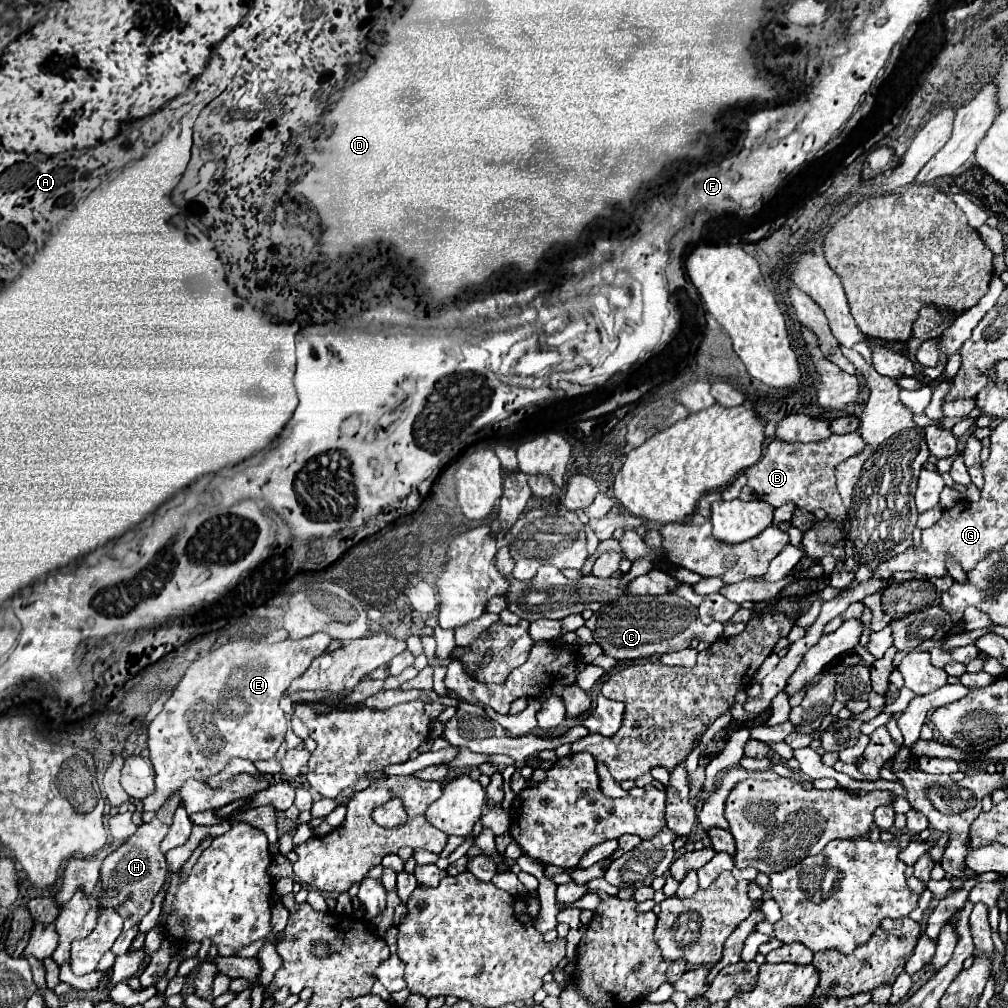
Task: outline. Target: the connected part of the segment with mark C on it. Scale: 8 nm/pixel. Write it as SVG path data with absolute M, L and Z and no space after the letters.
M620 596L610 604L602 606L586 626L594 634L594 642L602 646L606 656L616 660L636 660L652 654L678 652L688 648L690 640L696 638L709 644L722 638L723 624L712 622L704 625L698 618L698 608L678 596Z

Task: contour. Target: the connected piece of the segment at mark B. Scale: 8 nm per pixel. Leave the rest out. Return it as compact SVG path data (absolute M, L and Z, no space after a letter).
M850 432L850 434L832 434L830 438L822 440L822 442L784 442L774 438L762 458L750 466L744 474L748 478L748 486L754 490L754 494L764 500L770 502L774 508L782 506L784 502L792 500L796 506L814 512L816 508L824 508L826 514L830 518L836 518L838 522L844 518L846 508L840 500L838 488L836 488L836 476L834 476L834 466L840 464L842 460L846 460L850 454L858 454L864 448L864 440L860 438L858 432Z

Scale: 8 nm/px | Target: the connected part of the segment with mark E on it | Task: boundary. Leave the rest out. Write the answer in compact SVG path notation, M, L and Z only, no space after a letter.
M322 632L278 644L228 642L190 664L162 712L148 726L148 750L156 770L156 788L146 796L144 810L160 810L170 794L188 778L204 780L218 774L234 756L270 760L286 734L286 716L278 702L290 682L302 676L314 658L326 652L332 638Z

